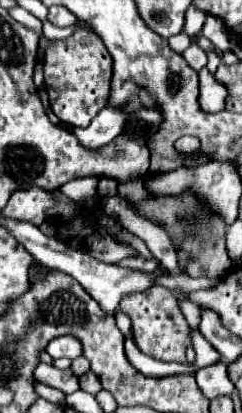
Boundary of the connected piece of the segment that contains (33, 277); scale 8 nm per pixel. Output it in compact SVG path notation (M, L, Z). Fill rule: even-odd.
M32 262L30 268L28 268L28 280L30 280L32 284L48 278L48 274L50 274L50 270L44 268L44 266L40 266L40 264L36 264L36 262Z

